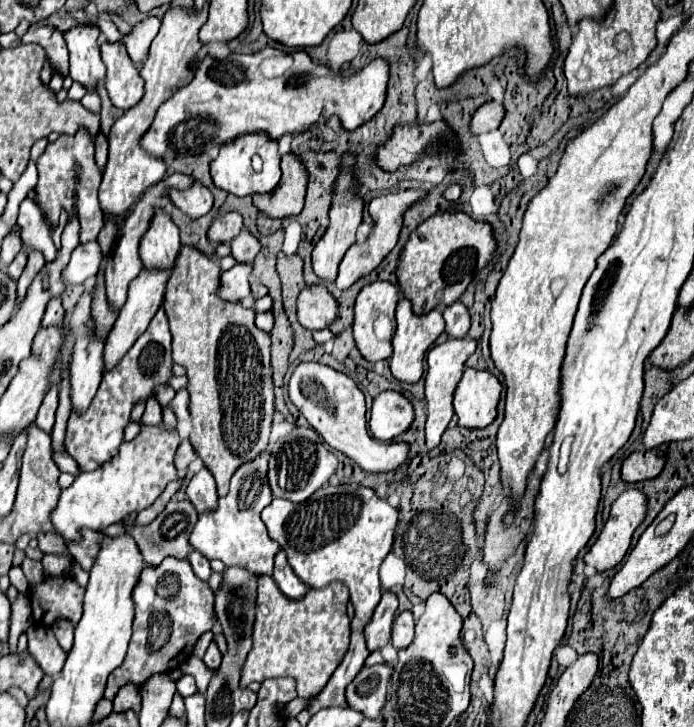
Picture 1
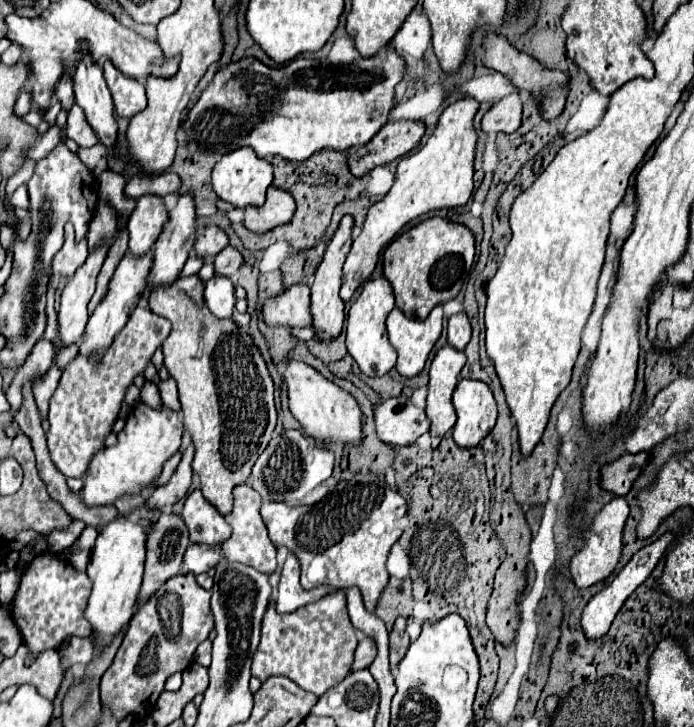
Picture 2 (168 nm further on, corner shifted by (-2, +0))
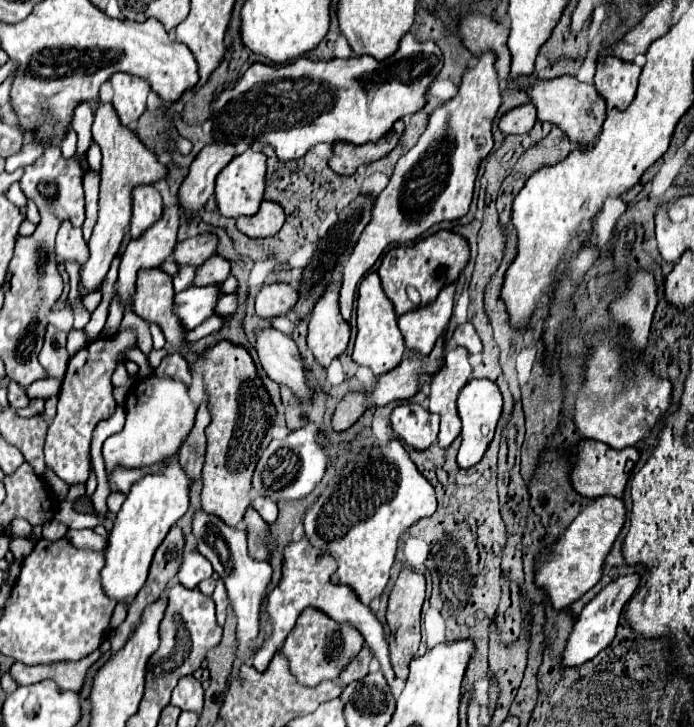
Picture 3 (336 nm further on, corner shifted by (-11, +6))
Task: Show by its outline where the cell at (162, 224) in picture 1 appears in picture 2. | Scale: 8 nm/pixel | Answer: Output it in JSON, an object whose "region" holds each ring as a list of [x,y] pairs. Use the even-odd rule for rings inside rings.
{"region":[[[141,196],[127,222],[129,230],[129,252],[143,256],[149,252],[163,230],[167,220],[167,208],[159,196]]]}

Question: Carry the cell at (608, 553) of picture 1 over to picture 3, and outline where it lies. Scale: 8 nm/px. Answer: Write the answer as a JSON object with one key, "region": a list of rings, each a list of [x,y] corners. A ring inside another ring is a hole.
{"region":[[[600,496],[574,518],[574,522],[560,536],[560,540],[552,546],[550,554],[536,556],[536,584],[546,588],[554,608],[568,608],[582,594],[598,584],[598,580],[602,578],[606,556],[610,554],[624,522],[624,502],[614,496]]]}

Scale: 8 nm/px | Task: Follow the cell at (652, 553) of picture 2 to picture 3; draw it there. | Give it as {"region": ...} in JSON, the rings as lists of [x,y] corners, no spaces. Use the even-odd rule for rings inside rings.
{"region":[[[638,572],[620,576],[618,580],[612,580],[606,588],[602,588],[598,592],[598,596],[584,606],[584,610],[578,616],[578,620],[574,624],[574,630],[572,630],[572,634],[568,638],[566,650],[564,650],[564,664],[566,666],[580,666],[580,664],[592,660],[600,650],[604,650],[614,640],[622,608],[632,598],[632,594],[638,588],[638,584],[640,584],[640,574]]]}

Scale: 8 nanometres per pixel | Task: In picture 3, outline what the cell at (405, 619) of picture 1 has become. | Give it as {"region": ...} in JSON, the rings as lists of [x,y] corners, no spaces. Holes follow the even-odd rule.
{"region":[[[402,570],[392,592],[390,592],[390,602],[388,602],[388,612],[386,612],[386,624],[390,626],[390,660],[396,672],[396,678],[406,680],[408,676],[408,664],[418,652],[420,644],[420,610],[424,604],[424,594],[426,594],[426,584],[424,576],[416,574],[412,570]]]}

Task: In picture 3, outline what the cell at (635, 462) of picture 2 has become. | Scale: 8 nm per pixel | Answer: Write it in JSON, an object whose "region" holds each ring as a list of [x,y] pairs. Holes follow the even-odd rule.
{"region":[[[582,440],[578,448],[578,464],[572,470],[572,484],[576,486],[576,492],[588,498],[598,498],[598,496],[616,496],[622,498],[626,484],[628,484],[628,472],[626,472],[626,462],[628,460],[638,460],[640,452],[636,448],[624,448],[624,450],[614,450],[606,446],[604,442],[596,440]]]}

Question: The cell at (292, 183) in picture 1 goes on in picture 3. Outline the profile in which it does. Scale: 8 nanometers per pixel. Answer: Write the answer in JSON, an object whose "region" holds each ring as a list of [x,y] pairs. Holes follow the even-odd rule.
{"region":[[[264,200],[256,216],[240,216],[236,218],[236,226],[240,232],[248,234],[250,238],[264,238],[274,236],[284,226],[284,208],[278,202]]]}

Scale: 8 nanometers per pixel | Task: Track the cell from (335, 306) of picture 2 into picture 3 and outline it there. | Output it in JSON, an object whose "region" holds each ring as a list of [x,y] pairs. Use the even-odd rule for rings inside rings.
{"region":[[[332,282],[324,290],[308,320],[308,348],[322,366],[328,366],[332,358],[340,356],[350,340],[350,322],[342,318],[338,306],[340,284]]]}

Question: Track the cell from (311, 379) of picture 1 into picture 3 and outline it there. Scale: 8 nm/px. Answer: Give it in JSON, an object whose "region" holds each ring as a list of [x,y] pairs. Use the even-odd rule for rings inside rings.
{"region":[[[274,328],[260,330],[256,332],[256,350],[262,368],[274,382],[286,384],[302,402],[312,398],[314,390],[308,384],[302,356],[288,334],[282,334]]]}

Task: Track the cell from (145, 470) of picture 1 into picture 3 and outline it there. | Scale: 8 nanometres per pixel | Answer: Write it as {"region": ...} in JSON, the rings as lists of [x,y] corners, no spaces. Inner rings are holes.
{"region":[[[156,376],[136,380],[126,400],[126,426],[122,432],[110,436],[102,448],[106,474],[114,468],[144,468],[168,460],[188,438],[194,426],[194,416],[196,406],[190,402],[188,390],[180,380]]]}

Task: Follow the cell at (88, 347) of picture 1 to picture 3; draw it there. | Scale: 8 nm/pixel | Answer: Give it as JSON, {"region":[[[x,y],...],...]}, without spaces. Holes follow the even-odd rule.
{"region":[[[170,206],[164,210],[160,222],[156,222],[150,230],[146,230],[144,236],[132,240],[126,246],[126,252],[122,254],[122,262],[120,262],[120,270],[118,270],[118,282],[116,282],[116,292],[120,302],[124,304],[124,308],[130,308],[134,302],[134,292],[136,292],[136,274],[138,270],[146,270],[146,268],[160,268],[162,262],[174,252],[176,246],[176,232],[178,232],[178,222],[180,222],[180,208],[178,206]]]}

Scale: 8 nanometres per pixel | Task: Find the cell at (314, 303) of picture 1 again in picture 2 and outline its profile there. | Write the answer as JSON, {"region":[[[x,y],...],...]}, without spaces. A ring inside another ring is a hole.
{"region":[[[295,284],[275,298],[267,298],[261,306],[261,318],[267,326],[305,328],[311,324],[309,286]]]}

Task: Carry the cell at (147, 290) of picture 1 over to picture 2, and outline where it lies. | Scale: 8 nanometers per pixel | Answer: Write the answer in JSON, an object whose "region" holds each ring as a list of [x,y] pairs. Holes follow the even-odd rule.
{"region":[[[181,194],[179,196],[179,202],[173,210],[169,210],[169,220],[167,224],[163,226],[163,232],[159,234],[155,246],[153,246],[153,252],[155,252],[155,262],[153,262],[153,268],[151,268],[151,278],[149,278],[149,288],[145,290],[145,298],[149,296],[153,284],[169,284],[169,282],[175,282],[191,248],[193,248],[193,242],[195,242],[195,204],[193,204],[193,194]]]}

